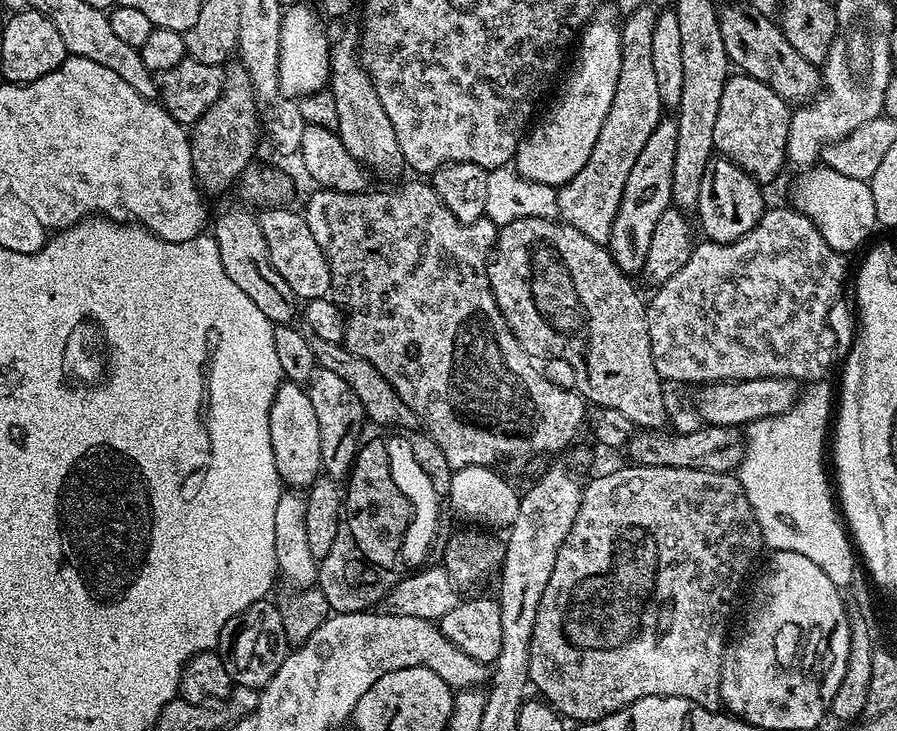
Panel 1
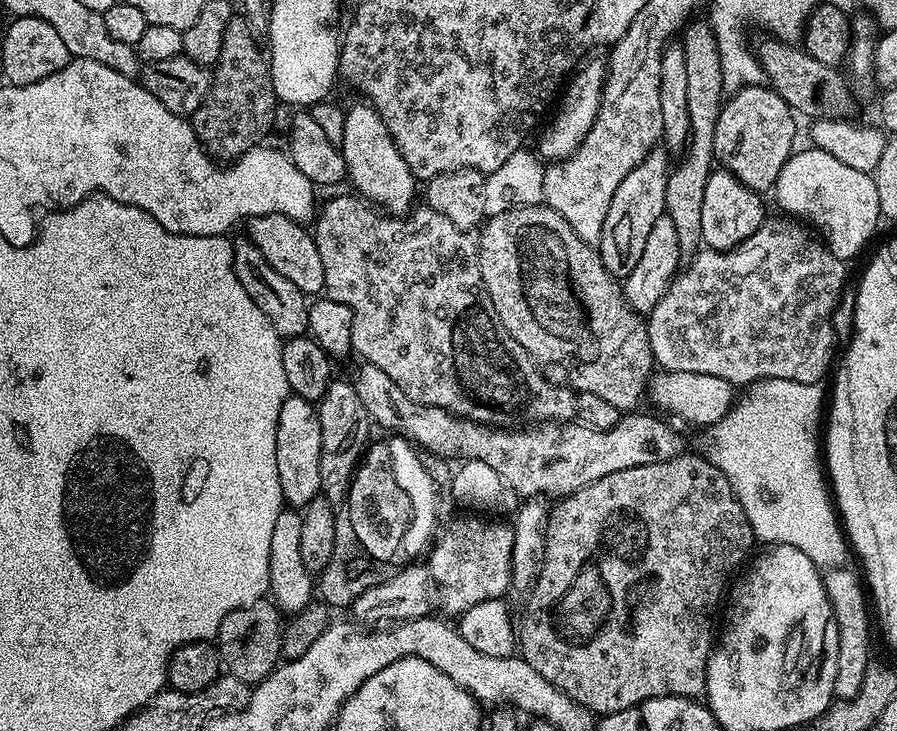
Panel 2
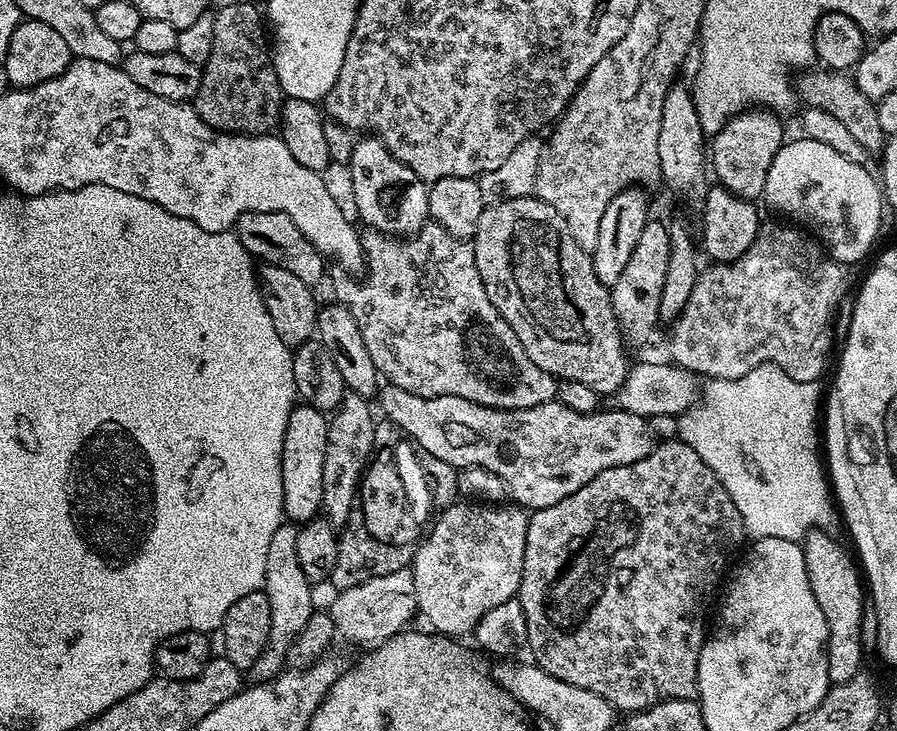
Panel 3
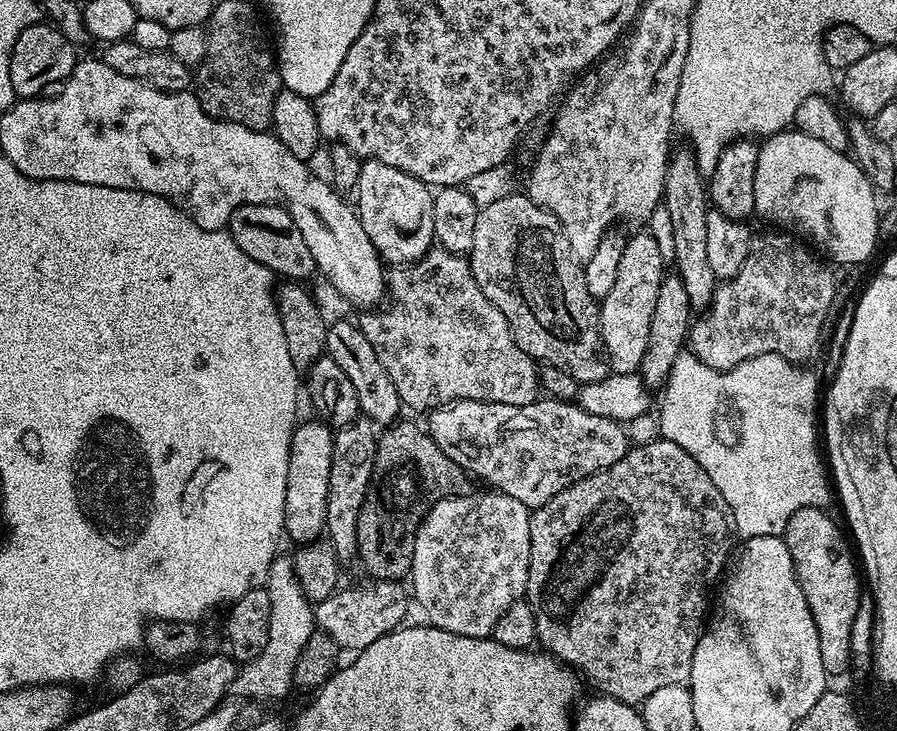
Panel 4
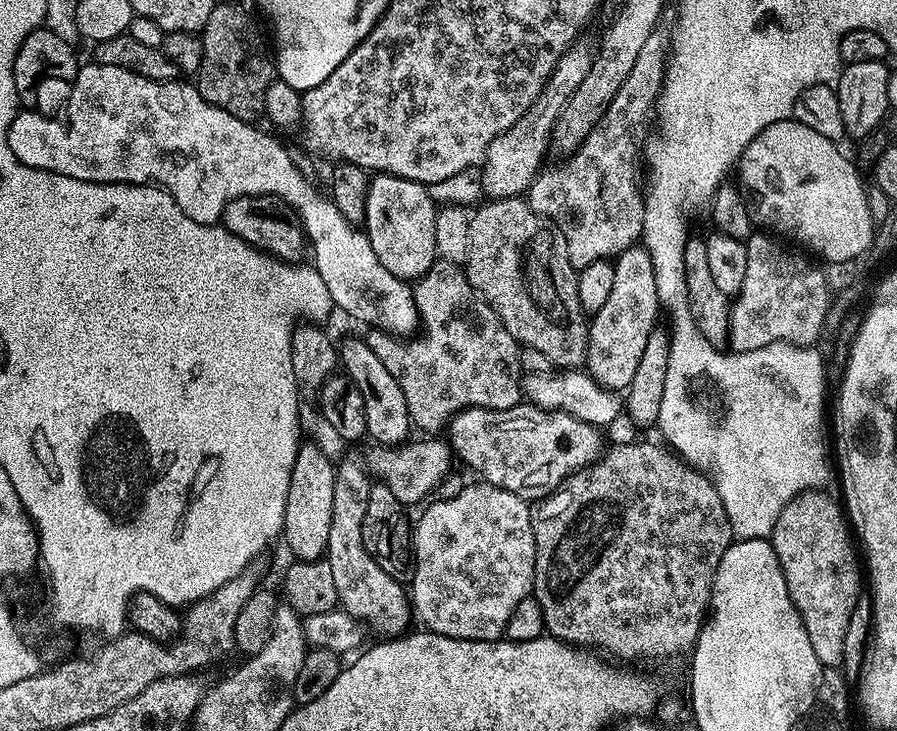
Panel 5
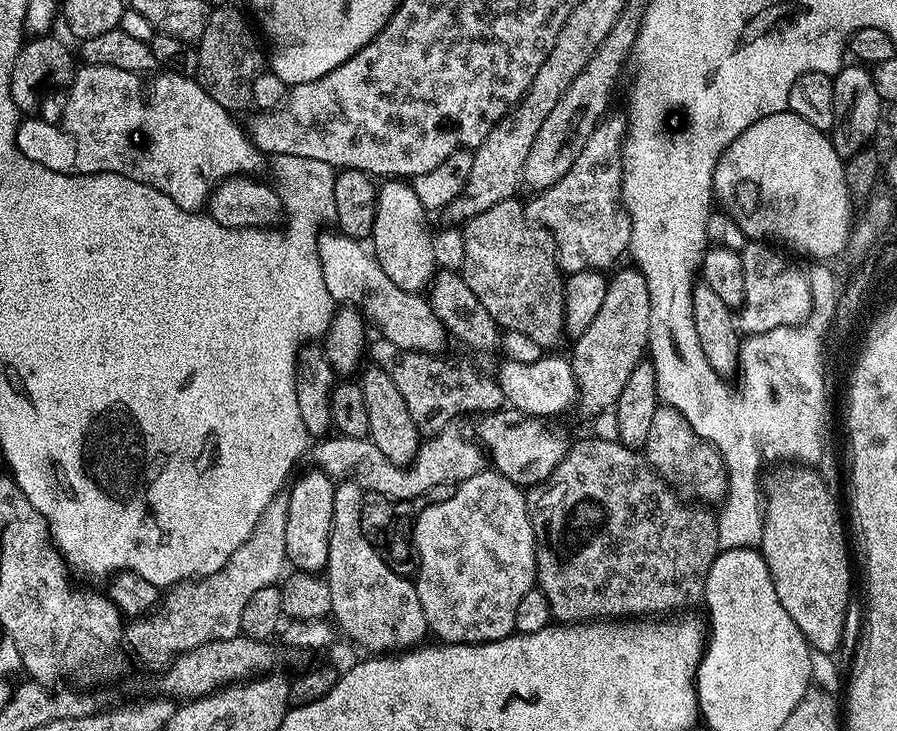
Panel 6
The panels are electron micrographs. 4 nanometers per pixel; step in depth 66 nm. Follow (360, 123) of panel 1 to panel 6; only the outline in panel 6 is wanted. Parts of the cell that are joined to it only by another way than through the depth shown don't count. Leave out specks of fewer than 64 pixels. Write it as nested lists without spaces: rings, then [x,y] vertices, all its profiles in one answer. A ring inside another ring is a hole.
[[[388,178],[379,185],[376,194],[374,230],[370,248],[376,261],[397,286],[407,292],[423,293],[432,283],[438,269],[434,262],[433,229],[428,229],[426,209],[415,187],[404,178]]]

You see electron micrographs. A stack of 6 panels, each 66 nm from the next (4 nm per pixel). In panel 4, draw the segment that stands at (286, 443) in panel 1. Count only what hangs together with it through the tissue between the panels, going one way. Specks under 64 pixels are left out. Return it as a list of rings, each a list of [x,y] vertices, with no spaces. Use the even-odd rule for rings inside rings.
[[[311,418],[297,423],[290,438],[290,456],[286,466],[286,502],[284,503],[284,532],[297,545],[317,540],[325,531],[326,494],[328,493],[333,429],[323,420]]]

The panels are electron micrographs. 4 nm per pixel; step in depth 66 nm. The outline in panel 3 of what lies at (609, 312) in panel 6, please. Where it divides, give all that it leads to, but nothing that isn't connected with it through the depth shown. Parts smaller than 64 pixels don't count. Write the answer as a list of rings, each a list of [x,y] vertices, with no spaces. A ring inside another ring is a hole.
[[[650,218],[642,226],[642,235],[630,254],[630,262],[623,268],[618,282],[611,288],[612,305],[616,321],[620,323],[620,335],[629,345],[644,344],[652,336],[656,324],[661,323],[660,303],[662,285],[666,282],[666,265],[670,263],[670,234],[665,221]]]

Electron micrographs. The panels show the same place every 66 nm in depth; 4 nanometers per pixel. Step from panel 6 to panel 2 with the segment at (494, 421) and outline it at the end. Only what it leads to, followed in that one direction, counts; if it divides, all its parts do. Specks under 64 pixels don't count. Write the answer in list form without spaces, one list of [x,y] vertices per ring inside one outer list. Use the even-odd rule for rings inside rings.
[[[361,363],[352,383],[362,404],[366,407],[369,419],[383,426],[385,431],[405,436],[407,440],[418,445],[425,452],[433,452],[436,456],[460,456],[461,461],[481,460],[502,474],[502,478],[516,491],[520,498],[563,498],[577,492],[590,482],[598,482],[598,478],[606,478],[606,474],[614,474],[618,470],[630,470],[634,466],[650,466],[654,462],[666,462],[670,458],[681,455],[685,451],[685,437],[674,430],[659,415],[647,416],[641,410],[621,415],[617,424],[610,429],[594,429],[579,422],[540,422],[528,426],[525,432],[512,432],[508,426],[480,424],[477,420],[469,420],[455,416],[445,408],[435,408],[410,398],[392,378],[373,364]]]

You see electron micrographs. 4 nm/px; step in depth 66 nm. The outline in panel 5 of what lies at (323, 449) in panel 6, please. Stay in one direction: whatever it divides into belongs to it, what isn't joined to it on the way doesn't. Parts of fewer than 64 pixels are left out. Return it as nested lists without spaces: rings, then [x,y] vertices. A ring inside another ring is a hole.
[[[420,438],[424,440],[414,440],[406,442],[401,446],[389,446],[389,445],[373,445],[368,454],[364,456],[365,465],[369,473],[379,481],[390,488],[394,498],[398,500],[399,505],[406,506],[406,504],[412,504],[412,506],[419,505],[420,501],[424,497],[431,494],[433,488],[440,484],[449,473],[453,471],[454,466],[454,453],[448,446],[447,439],[444,438]]]

